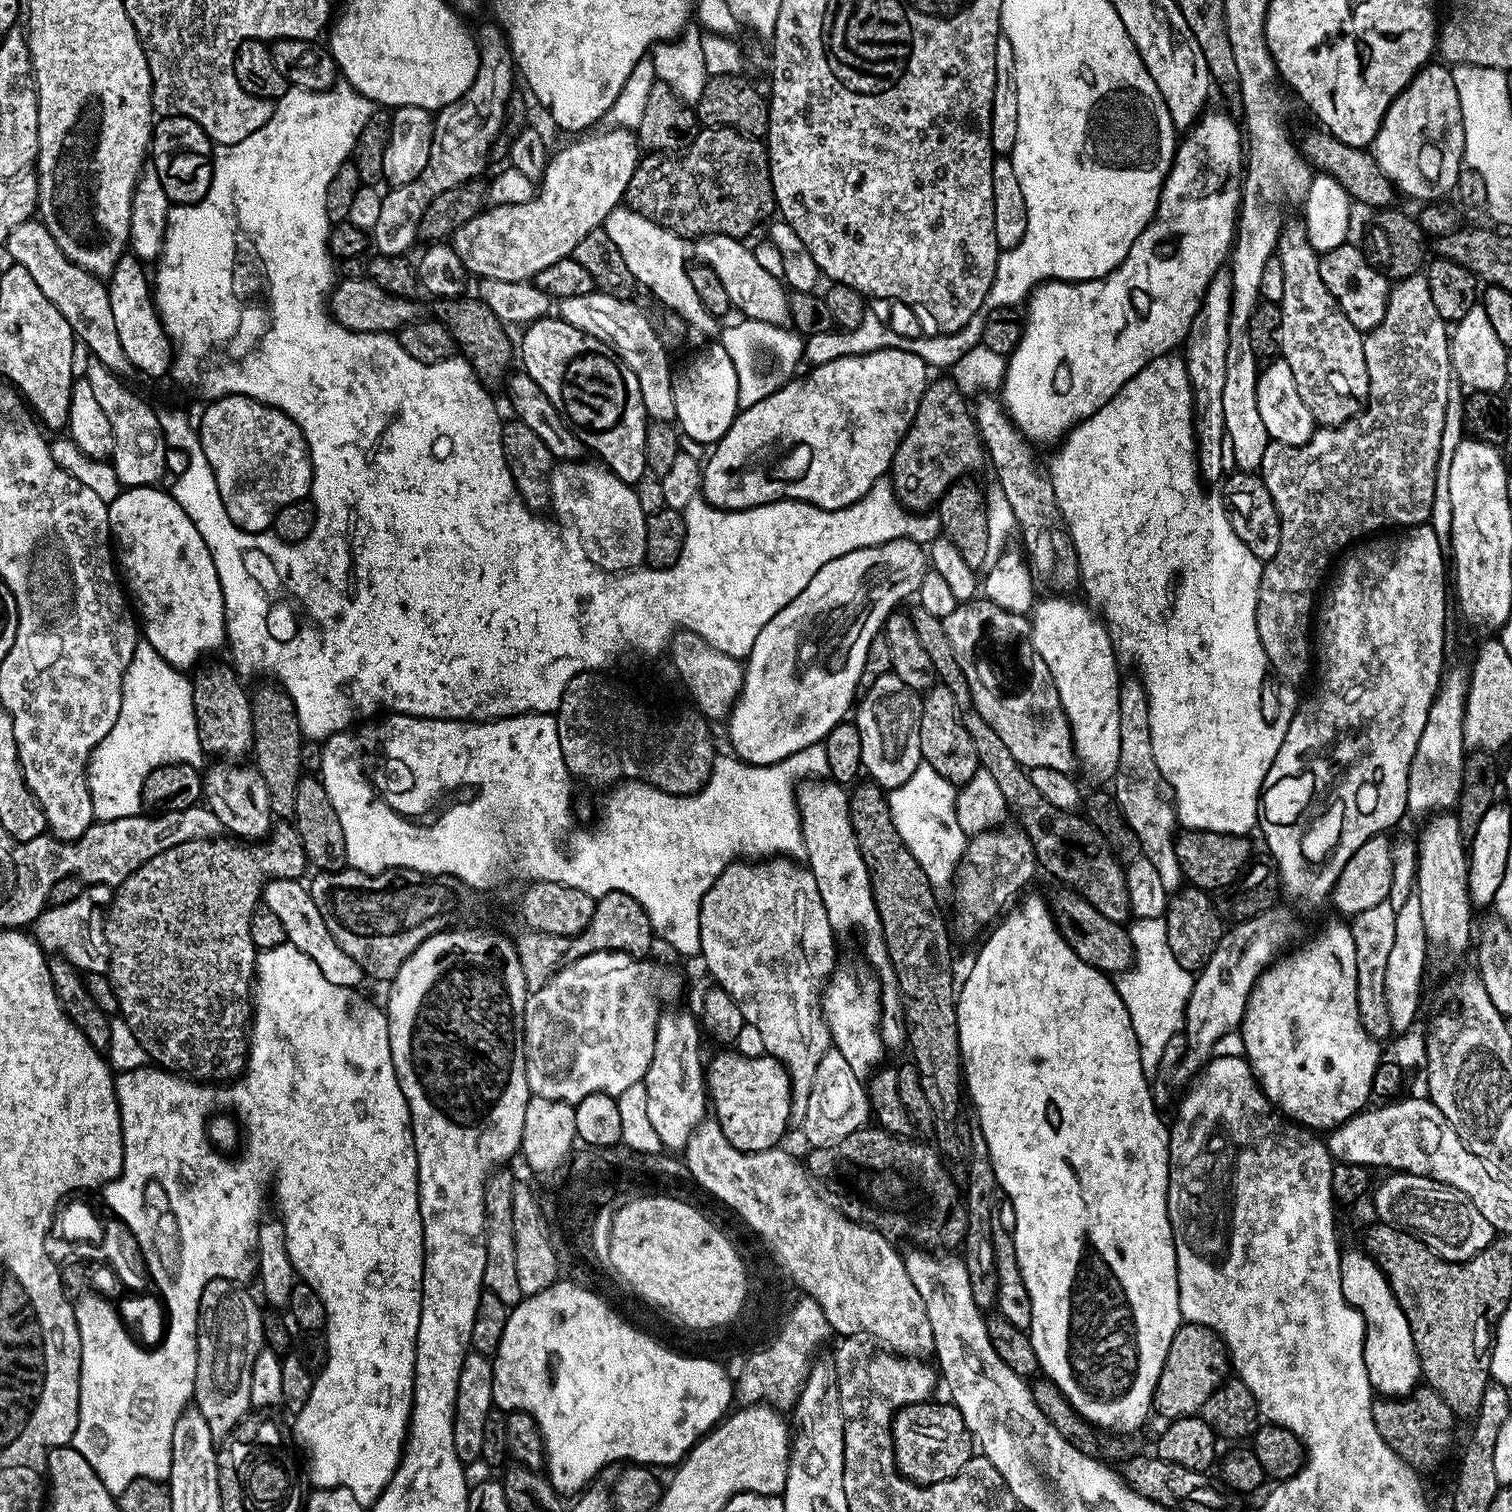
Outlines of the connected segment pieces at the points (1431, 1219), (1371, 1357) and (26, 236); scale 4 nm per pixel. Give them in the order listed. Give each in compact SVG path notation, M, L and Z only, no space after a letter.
M1385 1176L1388 1177L1375 1185L1370 1196L1370 1201L1376 1207L1375 1219L1379 1223L1419 1236L1420 1241L1443 1260L1469 1260L1492 1244L1494 1233L1490 1222L1486 1222L1486 1218L1474 1210L1474 1202L1467 1200L1461 1192L1425 1176Z
M1362 1250L1341 1255L1339 1277L1343 1297L1364 1316L1363 1361L1373 1389L1388 1398L1408 1395L1421 1379L1420 1360L1405 1312L1398 1306L1387 1278L1376 1261Z
M24 218L13 224L12 231L6 237L11 263L26 266L30 278L38 285L38 290L56 307L58 314L78 337L79 343L92 351L91 355L101 360L111 372L131 373L133 367L118 340L117 327L114 326L113 311L110 308L109 285L93 272L87 272L82 266L73 264L66 254L54 242L50 230L39 219Z

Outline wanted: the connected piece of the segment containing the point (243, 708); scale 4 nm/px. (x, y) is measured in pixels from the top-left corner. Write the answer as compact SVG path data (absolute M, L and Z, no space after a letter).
M212 662L201 663L191 677L198 738L209 757L236 762L252 751L252 698L249 689L240 685L241 677L231 663L208 663Z

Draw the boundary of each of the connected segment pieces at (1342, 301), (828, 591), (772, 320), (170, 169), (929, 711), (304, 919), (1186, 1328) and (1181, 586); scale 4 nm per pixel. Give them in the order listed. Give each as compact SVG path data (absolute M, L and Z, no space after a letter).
M1345 242L1337 249L1323 253L1320 256L1320 273L1322 282L1326 282L1326 290L1334 294L1346 318L1350 318L1350 322L1360 333L1367 334L1380 325L1386 314L1390 281L1368 261L1363 247Z
M891 540L878 546L850 550L850 554L842 554L842 558L834 558L830 562L826 562L826 566L822 566L822 570L818 570L818 574L814 574L814 578L810 578L806 590L802 590L802 594L798 594L798 598L794 598L794 602L782 606L782 610L778 610L778 614L774 614L774 618L770 618L770 622L766 622L766 626L762 626L758 639L754 641L754 646L744 664L744 685L740 691L740 697L736 699L736 704L726 717L728 740L732 743L733 748L731 751L745 764L777 764L779 760L790 758L825 740L830 734L830 730L834 730L834 726L841 724L847 717L844 715L847 712L849 715L850 709L857 699L862 678L862 666L866 666L866 650L870 650L870 642L874 642L874 638L881 635L886 618L901 607L900 600L906 599L907 596L915 597L922 578L929 568L930 564L926 559L925 549L912 540Z
M702 236L695 241L696 256L699 263L710 266L714 274L722 281L732 308L740 311L741 317L749 320L761 320L767 324L784 326L789 323L789 293L781 277L770 274L758 263L755 251L747 248L743 239L735 236Z
M164 114L153 123L150 164L173 205L197 204L206 195L212 185L213 159L214 145L198 122L185 116Z
M937 683L923 693L920 701L921 761L934 766L942 778L957 786L970 782L975 772L981 769L974 742L970 742L970 734L966 734L966 726L962 726L960 714L960 707L954 702L954 694L950 694L944 684Z
M269 879L262 889L263 907L273 912L278 922L282 922L285 941L306 954L306 958L310 958L314 966L318 966L318 970L326 974L326 982L330 982L338 990L356 988L360 983L365 983L366 977L358 962L354 962L354 958L350 958L350 954L346 954L346 950L342 950L342 946L334 942L330 930L326 930L326 924L318 914L318 908L314 906L311 891L302 885L300 880Z
M1181 1323L1174 1334L1174 1342L1170 1342L1162 1374L1158 1374L1158 1386L1152 1395L1155 1415L1165 1416L1165 1421L1168 1422L1180 1416L1197 1415L1203 1409L1206 1398L1214 1394L1214 1390L1220 1387L1222 1378L1227 1377L1229 1372L1230 1356L1222 1347L1220 1337L1205 1324Z
M1169 354L1159 356L1157 360L1151 360L1138 375L1130 378L1130 382L1126 382L1126 386L1122 386L1122 390L1118 390L1118 394L1114 394L1114 398L1110 398L1110 402L1106 402L1106 406L1102 406L1102 410L1098 410L1093 416L1086 418L1081 424L1077 424L1064 437L1059 448L1060 452L1056 452L1052 456L1050 475L1052 485L1054 486L1054 494L1058 498L1058 506L1066 518L1066 526L1070 530L1072 541L1074 542L1074 550L1078 554L1082 592L1085 592L1089 596L1087 599L1095 605L1104 623L1107 624L1108 636L1112 639L1112 647L1116 649L1117 653L1123 659L1125 656L1126 659L1133 660L1136 663L1137 669L1135 668L1135 671L1138 673L1142 683L1146 686L1146 694L1150 702L1150 742L1154 742L1154 762L1158 762L1158 770L1162 774L1164 783L1168 785L1172 793L1172 798L1176 806L1176 819L1188 830L1195 830L1197 832L1221 832L1222 834L1230 834L1231 836L1248 836L1251 833L1251 828L1253 831L1257 827L1258 817L1260 815L1260 793L1264 791L1264 779L1274 762L1274 758L1278 754L1278 750L1282 746L1282 738L1284 737L1283 731L1276 724L1266 722L1262 718L1261 707L1259 705L1263 684L1270 672L1268 659L1262 650L1262 642L1258 638L1258 622L1256 621L1256 611L1258 610L1258 602L1260 601L1258 590L1260 589L1260 579L1264 573L1264 564L1258 558L1254 558L1254 554L1250 554L1250 550L1246 550L1246 542L1242 542L1242 538L1238 538L1238 534L1234 534L1234 530L1230 526L1228 509L1224 507L1223 499L1216 497L1215 500L1212 496L1204 496L1203 490L1200 489L1202 477L1200 475L1200 462L1196 458L1196 426L1192 423L1192 387L1190 386L1190 378L1188 377L1188 368L1185 366L1183 359L1179 355Z

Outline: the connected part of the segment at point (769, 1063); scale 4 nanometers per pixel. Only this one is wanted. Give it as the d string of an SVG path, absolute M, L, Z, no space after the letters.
M724 1050L721 1056L716 1056L712 1061L707 1061L706 1064L706 1096L710 1101L711 1115L720 1124L722 1134L726 1138L726 1142L730 1142L730 1146L734 1146L743 1152L765 1152L771 1148L777 1147L781 1143L780 1139L784 1136L784 1131L790 1128L792 1118L792 1091L790 1090L790 1082L788 1081L788 1072L782 1065L774 1059L773 1056L761 1054L758 1056L742 1056L735 1050Z

